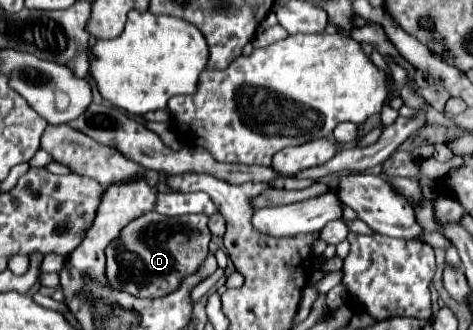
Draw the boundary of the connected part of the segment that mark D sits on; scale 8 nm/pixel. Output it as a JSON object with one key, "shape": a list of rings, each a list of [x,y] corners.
{"shape":[[[148,213],[134,219],[106,249],[106,277],[116,289],[128,291],[138,297],[162,297],[178,287],[178,281],[204,261],[208,255],[210,229],[208,217],[204,213],[182,215],[178,219],[168,219],[160,213]]]}

